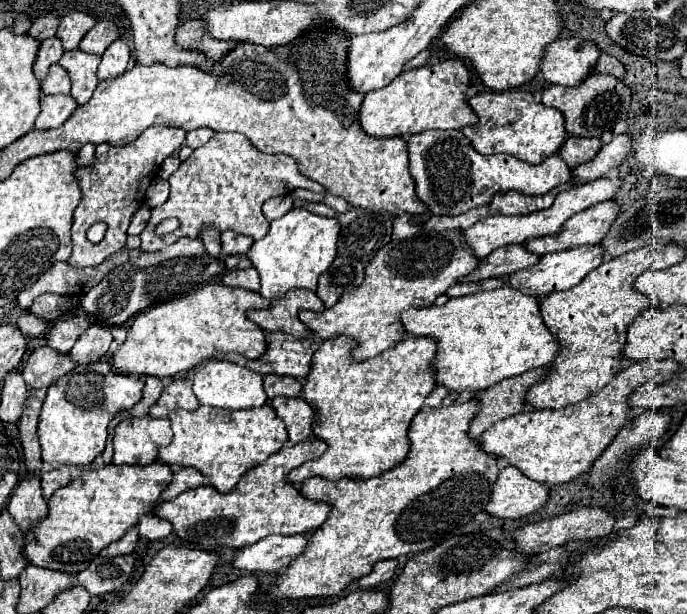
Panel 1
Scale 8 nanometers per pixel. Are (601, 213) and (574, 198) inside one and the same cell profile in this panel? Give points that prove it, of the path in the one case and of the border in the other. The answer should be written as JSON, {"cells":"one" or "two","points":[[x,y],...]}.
{"cells":"two","points":[[556,233],[562,229],[564,222],[567,222],[568,218],[575,216],[578,212],[587,210],[590,206],[595,206],[606,200],[615,199]]}

